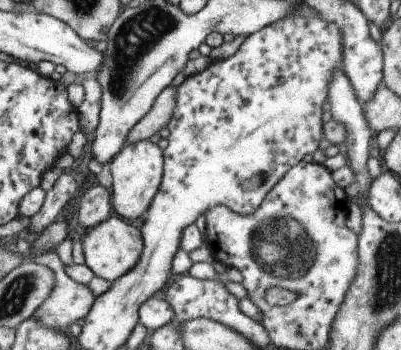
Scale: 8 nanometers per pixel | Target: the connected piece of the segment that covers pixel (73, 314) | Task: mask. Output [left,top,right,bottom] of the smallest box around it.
[17,239,98,330]

